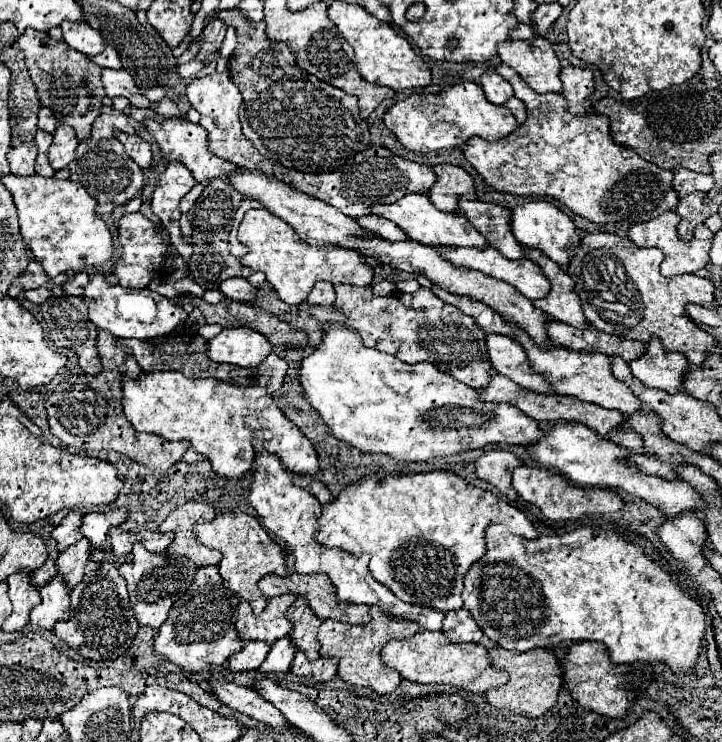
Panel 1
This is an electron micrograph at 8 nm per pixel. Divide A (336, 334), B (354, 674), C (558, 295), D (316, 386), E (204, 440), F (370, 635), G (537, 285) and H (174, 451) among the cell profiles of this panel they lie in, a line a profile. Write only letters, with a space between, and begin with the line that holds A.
A D
B F
C
E
G
H

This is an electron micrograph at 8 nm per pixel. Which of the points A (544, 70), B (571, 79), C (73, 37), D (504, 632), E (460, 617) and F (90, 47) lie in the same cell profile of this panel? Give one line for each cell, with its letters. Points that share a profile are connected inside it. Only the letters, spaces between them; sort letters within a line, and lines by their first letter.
A
B
C F
D
E

